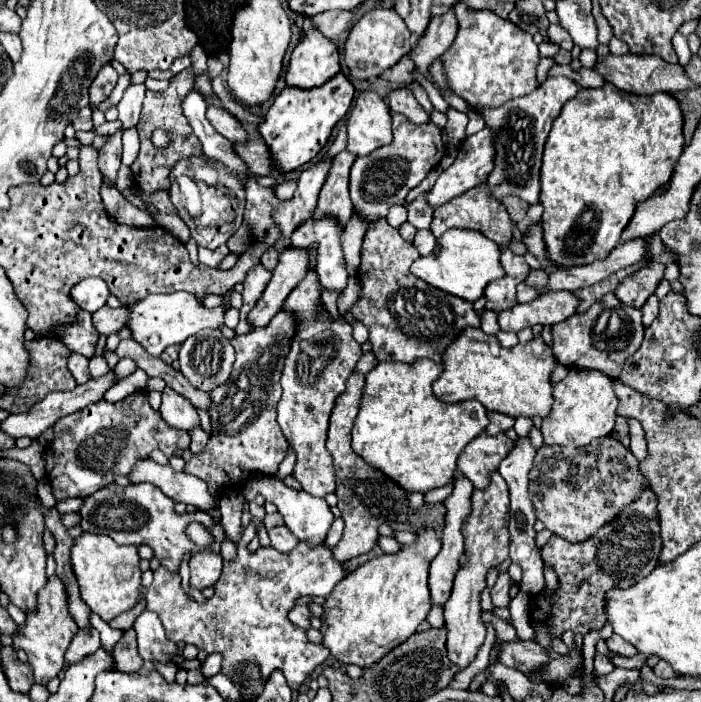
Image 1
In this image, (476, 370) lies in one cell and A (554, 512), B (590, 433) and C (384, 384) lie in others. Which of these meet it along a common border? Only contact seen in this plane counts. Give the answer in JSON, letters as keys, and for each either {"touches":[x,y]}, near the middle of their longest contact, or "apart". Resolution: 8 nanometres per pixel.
{"A":"apart","B":{"touches":[552,403]},"C":{"touches":[452,402]}}

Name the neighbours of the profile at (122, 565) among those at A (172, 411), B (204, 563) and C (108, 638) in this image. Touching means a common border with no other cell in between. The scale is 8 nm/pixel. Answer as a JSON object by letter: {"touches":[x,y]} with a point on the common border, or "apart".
{"A":"apart","B":"apart","C":{"touches":[100,617]}}

